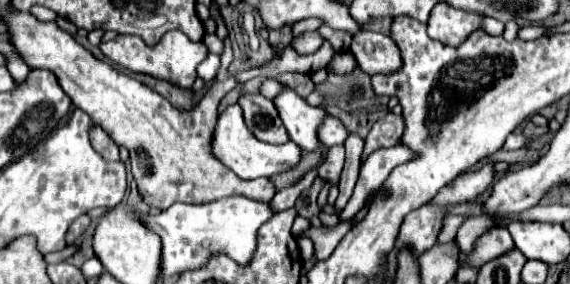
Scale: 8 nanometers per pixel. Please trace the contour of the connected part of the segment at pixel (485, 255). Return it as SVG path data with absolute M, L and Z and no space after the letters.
M492 227L476 239L474 249L470 253L460 253L458 265L460 267L484 265L484 263L496 259L498 255L510 251L512 247L514 247L514 243L512 243L512 237L508 235L508 229L506 227Z

